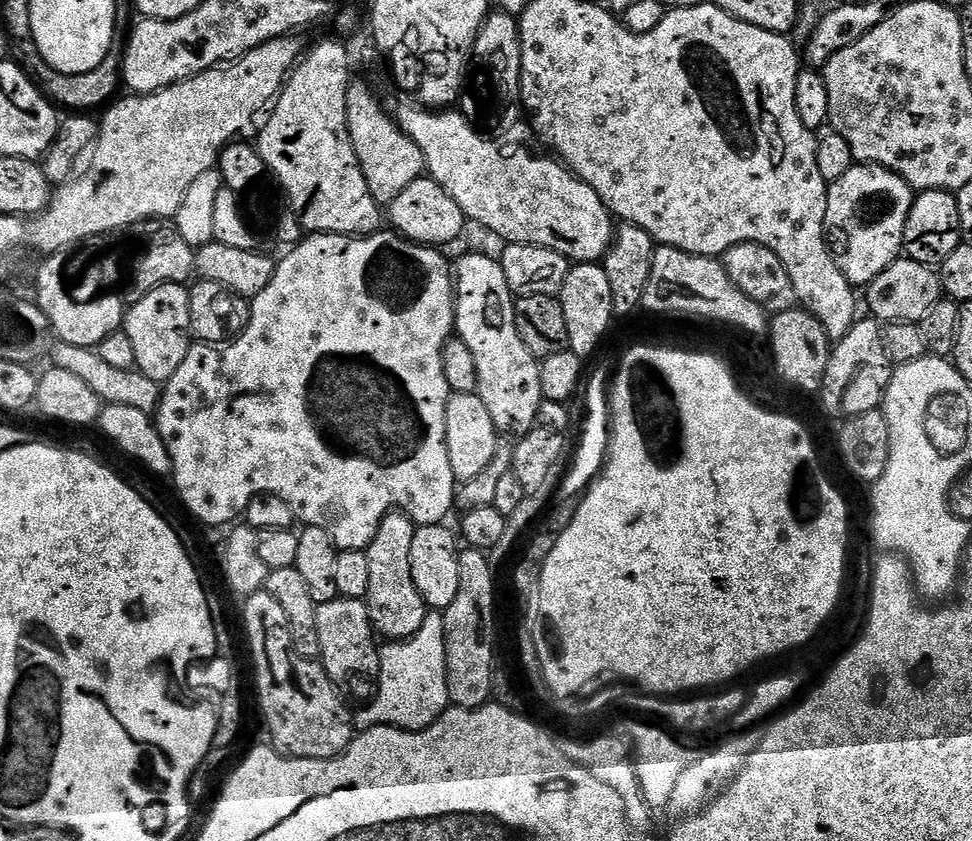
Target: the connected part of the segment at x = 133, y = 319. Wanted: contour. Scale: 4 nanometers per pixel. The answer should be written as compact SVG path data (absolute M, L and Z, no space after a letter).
M182 284L158 286L158 290L150 290L142 302L131 305L124 314L124 333L134 345L136 368L146 374L146 378L154 378L160 385L167 384L174 374L178 374L178 366L186 362L188 349L194 343L190 326L190 294Z

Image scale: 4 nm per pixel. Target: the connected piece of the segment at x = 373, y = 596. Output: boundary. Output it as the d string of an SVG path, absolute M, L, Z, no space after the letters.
M390 511L386 518L382 518L374 538L366 549L366 562L370 569L370 590L366 603L372 631L377 637L388 642L408 640L414 634L418 634L430 611L422 594L418 594L418 586L414 586L414 574L410 574L410 549L414 546L417 527L405 512Z

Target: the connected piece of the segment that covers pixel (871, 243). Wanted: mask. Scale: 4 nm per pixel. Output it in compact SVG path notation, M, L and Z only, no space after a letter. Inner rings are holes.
M853 163L850 170L846 170L846 174L842 174L842 178L838 178L838 182L828 185L828 201L826 202L826 222L824 230L828 241L828 251L831 252L834 262L838 266L838 270L842 270L842 274L854 286L867 286L871 280L878 278L878 274L882 274L882 270L886 270L886 266L893 264L901 255L904 247L904 231L906 230L906 218L912 209L912 201L914 199L914 190L897 172L886 170L877 164Z

